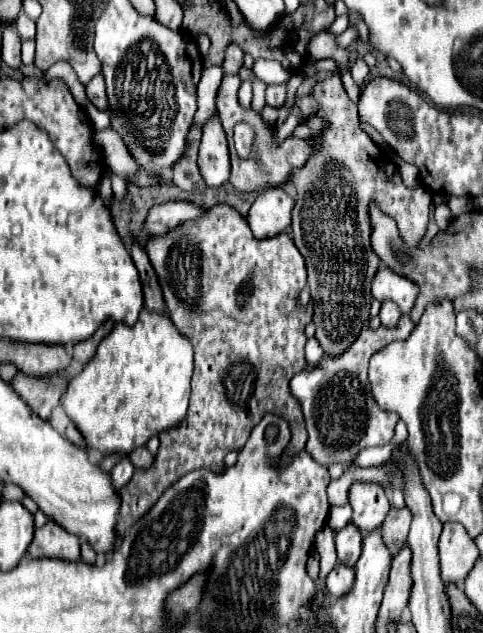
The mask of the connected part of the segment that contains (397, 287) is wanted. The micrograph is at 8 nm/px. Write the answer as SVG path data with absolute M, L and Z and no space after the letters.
M381 264L375 274L375 280L371 284L371 294L379 302L393 300L395 304L399 304L403 314L409 314L409 310L413 308L415 298L419 294L419 288L411 280L391 272L387 266Z

